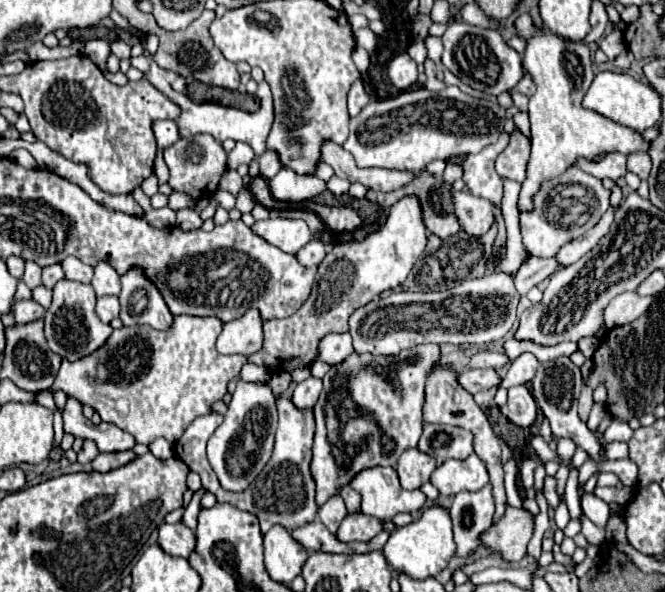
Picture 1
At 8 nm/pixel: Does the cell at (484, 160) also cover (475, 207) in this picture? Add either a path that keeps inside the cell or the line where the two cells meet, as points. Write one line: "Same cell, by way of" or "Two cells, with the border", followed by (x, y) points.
Two cells, with the border (470, 191), (470, 194), (472, 194), (472, 196), (477, 196), (478, 198), (485, 198), (496, 207)

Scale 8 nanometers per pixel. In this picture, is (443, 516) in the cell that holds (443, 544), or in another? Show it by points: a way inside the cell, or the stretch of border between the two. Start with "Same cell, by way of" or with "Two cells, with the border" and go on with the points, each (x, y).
Same cell, by way of (441, 531)

